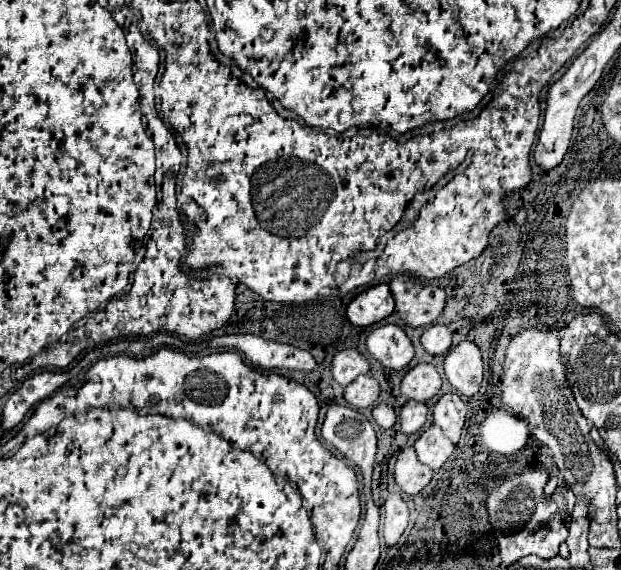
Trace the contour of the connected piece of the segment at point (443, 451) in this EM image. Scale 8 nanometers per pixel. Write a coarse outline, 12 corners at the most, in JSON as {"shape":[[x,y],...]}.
{"shape":[[435,425],[413,447],[419,461],[441,469],[455,445]]}

